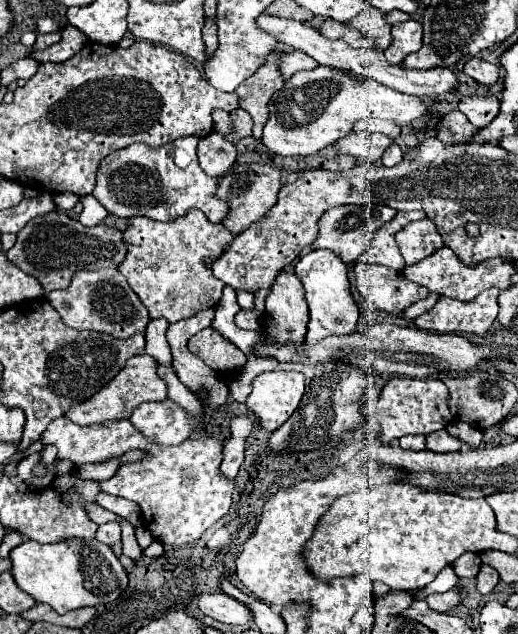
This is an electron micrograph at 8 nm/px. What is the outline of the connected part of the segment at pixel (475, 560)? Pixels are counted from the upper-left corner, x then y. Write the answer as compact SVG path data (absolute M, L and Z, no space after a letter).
M463 554L461 558L457 558L457 562L453 562L453 568L457 576L475 578L481 568L481 558L477 554Z

